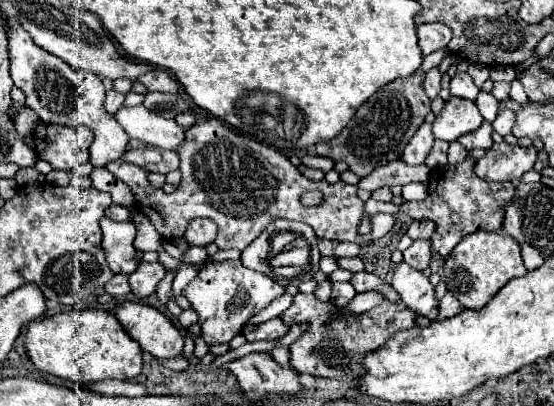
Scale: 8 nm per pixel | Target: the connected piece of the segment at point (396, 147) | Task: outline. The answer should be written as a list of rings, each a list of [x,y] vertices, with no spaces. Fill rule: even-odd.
[[[417,70],[417,74],[413,74],[411,78],[405,80],[399,78],[395,82],[389,82],[357,110],[349,126],[345,126],[345,130],[341,130],[339,136],[315,144],[313,152],[319,156],[327,156],[335,162],[337,160],[347,162],[349,170],[361,178],[381,164],[399,160],[409,138],[415,134],[417,126],[421,126],[425,116],[431,112],[429,108],[431,100],[423,90],[423,82],[425,82],[423,70]]]

